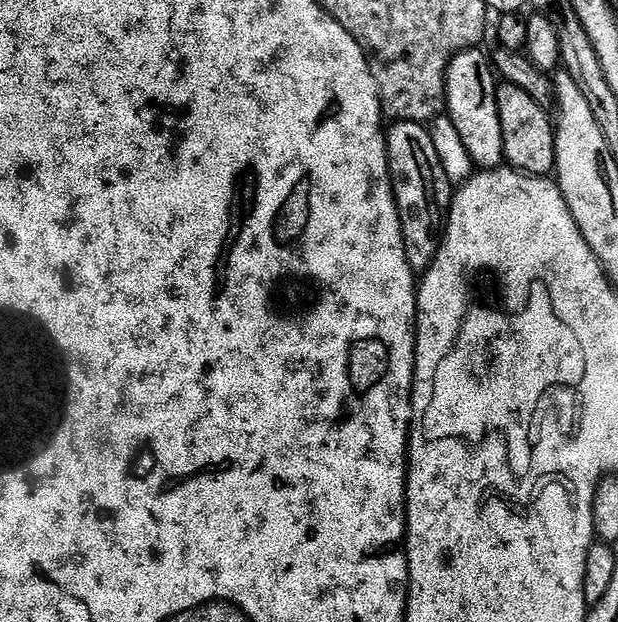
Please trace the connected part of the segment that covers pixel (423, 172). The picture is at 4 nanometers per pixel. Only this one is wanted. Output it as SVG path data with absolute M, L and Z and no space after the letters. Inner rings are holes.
M394 123L394 127L388 128L385 136L385 148L389 154L389 180L401 218L407 265L411 265L414 273L424 273L435 261L437 250L441 248L443 213L448 212L449 205L453 202L455 187L449 182L447 173L443 173L443 161L439 161L439 153L435 153L435 141L429 136L429 127L423 123Z

